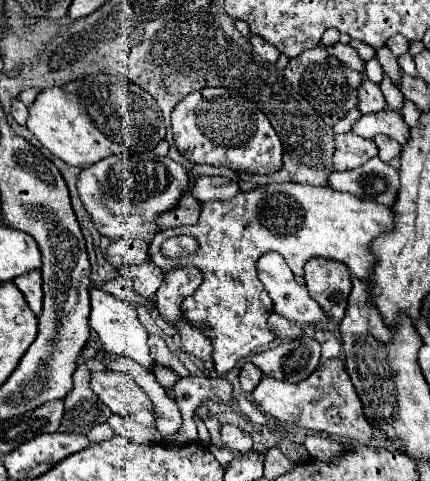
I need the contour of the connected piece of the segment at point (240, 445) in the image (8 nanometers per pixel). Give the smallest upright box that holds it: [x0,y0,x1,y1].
[222,425,252,453]

